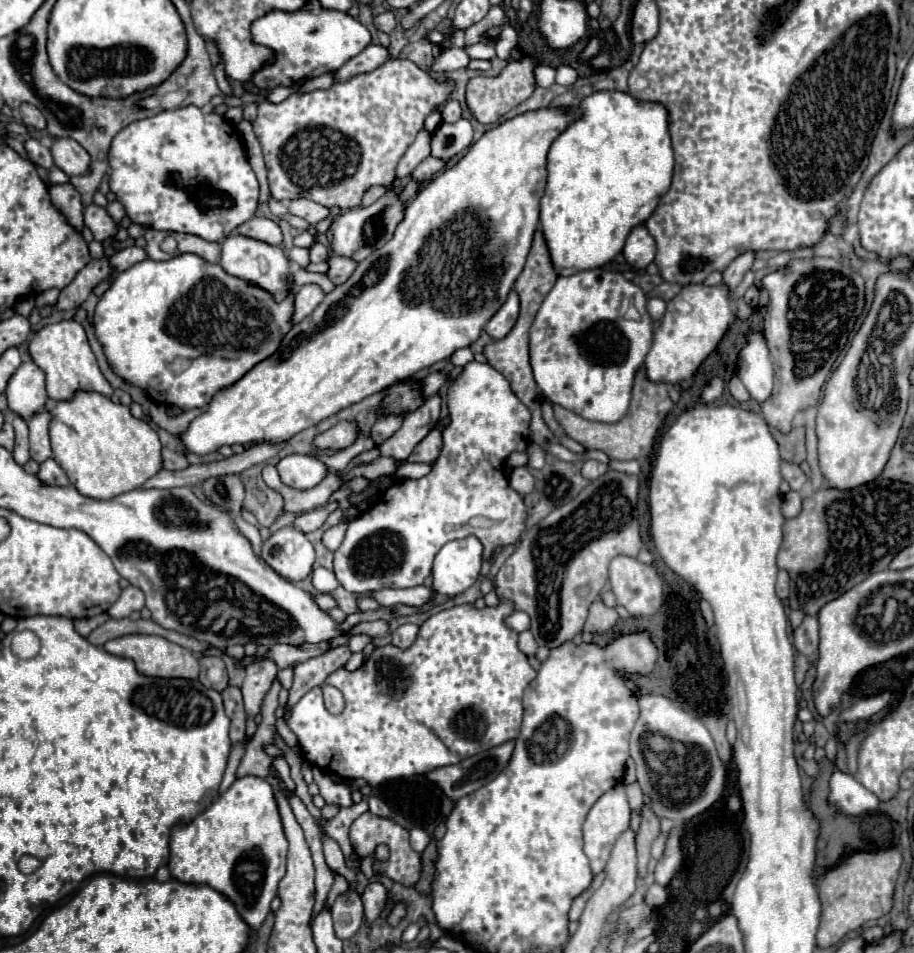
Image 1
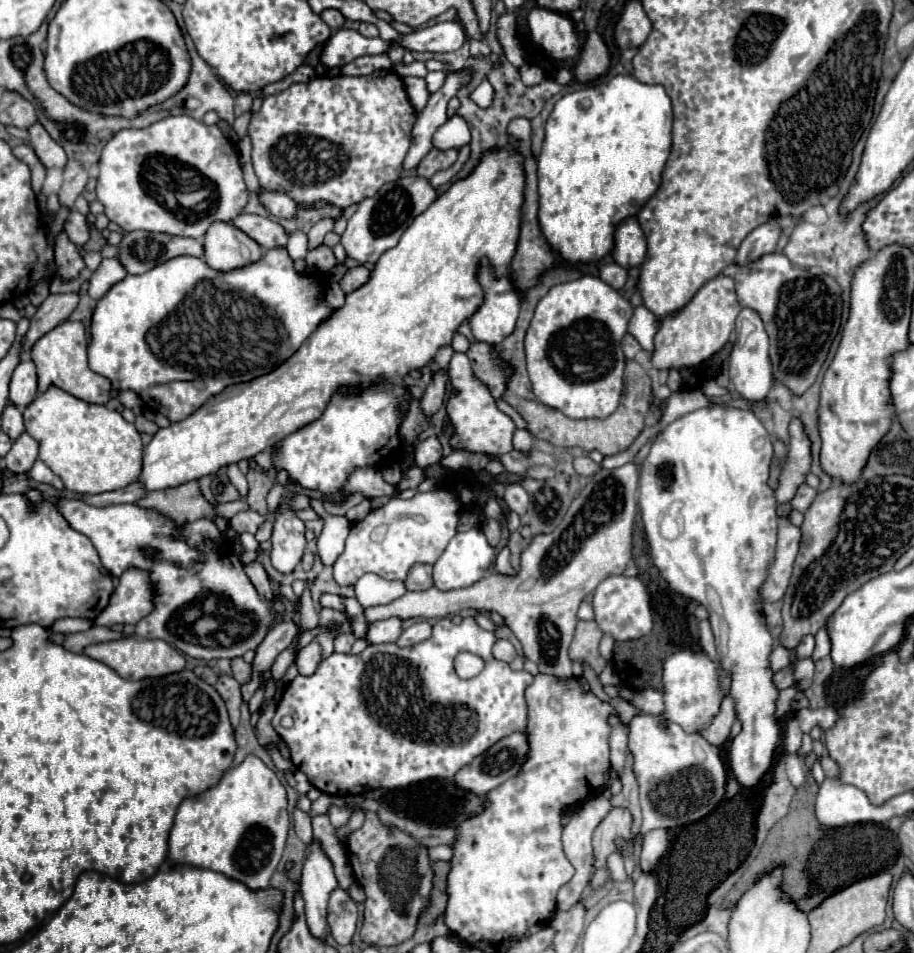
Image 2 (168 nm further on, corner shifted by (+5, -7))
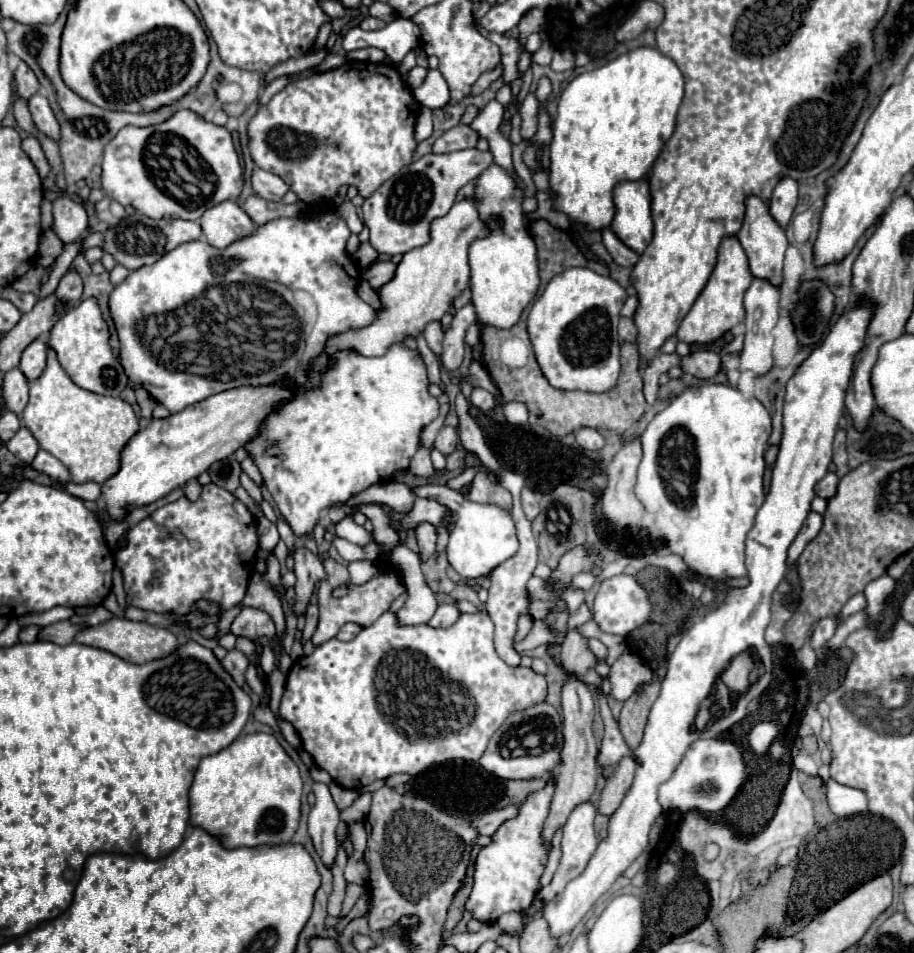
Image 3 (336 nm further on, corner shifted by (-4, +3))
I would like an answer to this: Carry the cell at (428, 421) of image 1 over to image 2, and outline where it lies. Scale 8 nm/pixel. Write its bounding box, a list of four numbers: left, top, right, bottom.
[421,369,449,417]

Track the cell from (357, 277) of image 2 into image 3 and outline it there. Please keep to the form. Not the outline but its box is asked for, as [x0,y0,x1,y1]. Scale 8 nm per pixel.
[362,261,396,289]

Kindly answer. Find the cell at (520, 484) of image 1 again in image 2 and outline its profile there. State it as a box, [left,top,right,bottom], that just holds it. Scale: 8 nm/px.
[505,483,529,515]

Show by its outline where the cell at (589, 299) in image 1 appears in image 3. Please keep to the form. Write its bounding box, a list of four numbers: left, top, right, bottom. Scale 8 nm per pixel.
[528,267,628,393]

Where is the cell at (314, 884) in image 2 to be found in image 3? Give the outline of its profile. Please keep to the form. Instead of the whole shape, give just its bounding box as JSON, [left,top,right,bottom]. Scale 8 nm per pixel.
[308,782,340,869]

